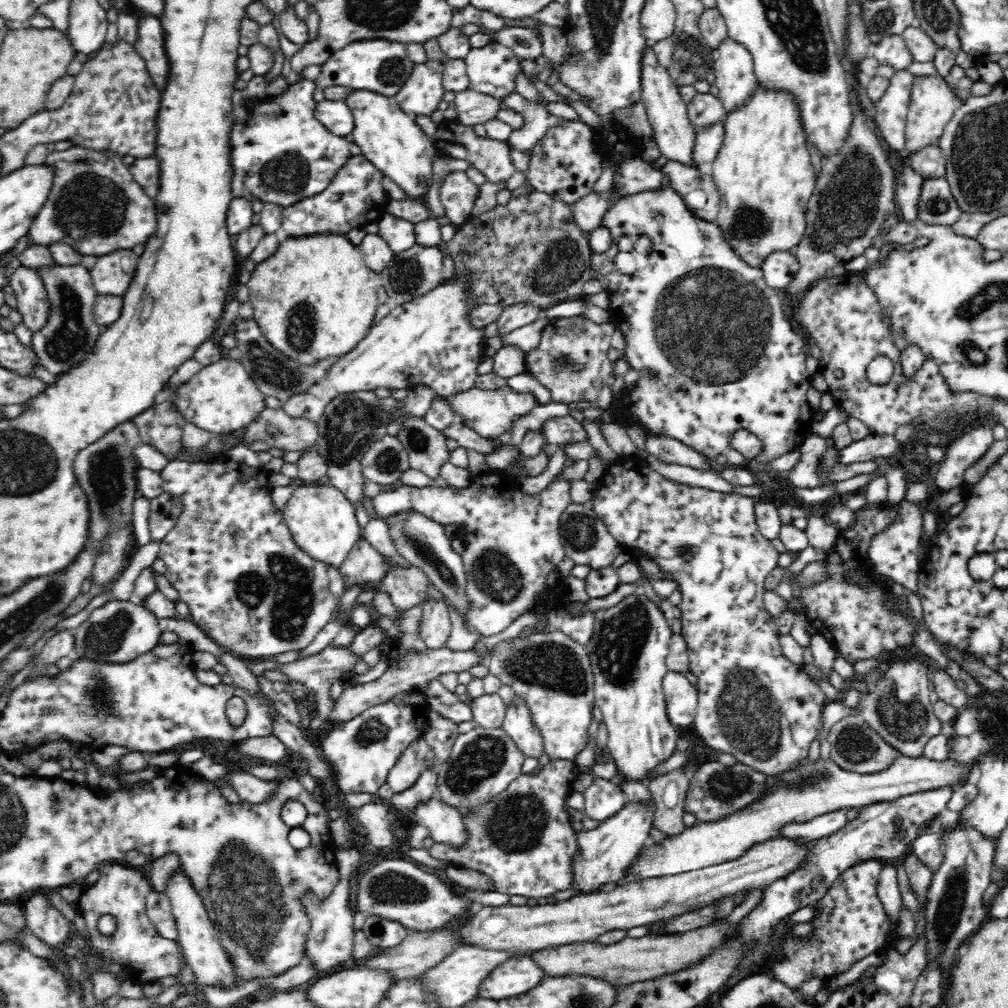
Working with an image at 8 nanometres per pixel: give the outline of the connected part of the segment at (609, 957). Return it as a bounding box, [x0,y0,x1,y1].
[529,923,734,987]

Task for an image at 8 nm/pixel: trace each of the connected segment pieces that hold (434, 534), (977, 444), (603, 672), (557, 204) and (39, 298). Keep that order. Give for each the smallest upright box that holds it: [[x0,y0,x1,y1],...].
[[363,497,471,615],[935,424,994,491],[588,590,679,780],[445,190,595,310],[8,265,51,333]]

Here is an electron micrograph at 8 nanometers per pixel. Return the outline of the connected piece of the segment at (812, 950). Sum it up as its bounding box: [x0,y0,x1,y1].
[768,860,892,991]

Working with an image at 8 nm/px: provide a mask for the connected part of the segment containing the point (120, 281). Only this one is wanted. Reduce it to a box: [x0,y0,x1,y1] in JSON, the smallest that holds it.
[89,249,139,295]

